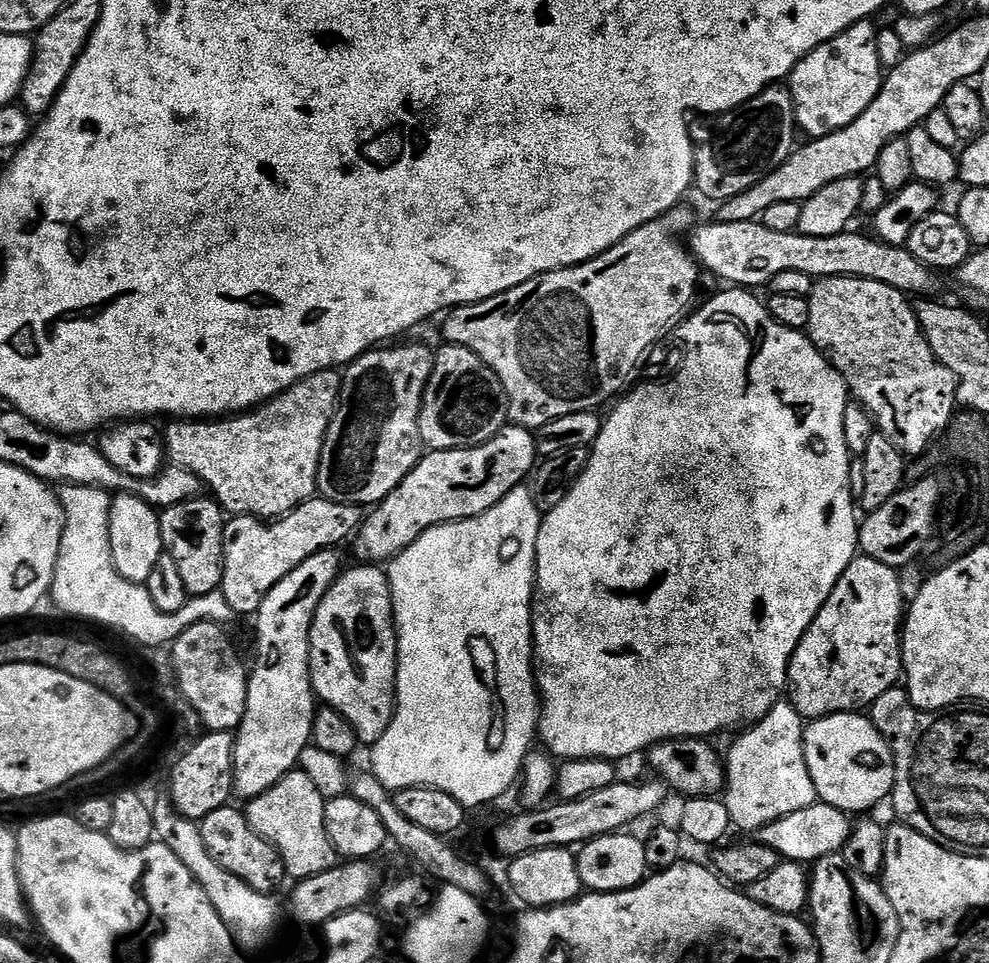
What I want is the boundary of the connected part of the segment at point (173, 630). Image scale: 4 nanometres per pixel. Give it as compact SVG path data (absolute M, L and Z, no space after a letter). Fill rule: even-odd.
M65 484L59 489L58 497L64 511L64 528L50 600L66 615L77 616L80 620L93 620L108 628L117 628L118 631L133 636L140 646L168 646L195 623L212 621L224 626L228 624L227 620L237 619L238 613L230 606L230 602L226 602L223 592L219 590L191 597L186 606L182 606L182 610L174 614L162 614L150 599L147 587L122 578L122 574L118 574L114 566L108 529L112 496L102 488Z

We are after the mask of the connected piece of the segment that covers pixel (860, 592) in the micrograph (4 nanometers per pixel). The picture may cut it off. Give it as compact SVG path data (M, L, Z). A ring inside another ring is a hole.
M860 554L838 578L830 598L798 642L788 667L786 696L805 721L867 709L886 690L901 683L906 596L904 600L900 576L897 569Z

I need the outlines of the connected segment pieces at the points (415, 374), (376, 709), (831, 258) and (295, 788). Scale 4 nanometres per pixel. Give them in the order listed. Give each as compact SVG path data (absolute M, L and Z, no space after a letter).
M399 344L377 346L343 369L340 404L324 439L316 479L317 493L325 500L375 506L421 458L420 407L436 357L424 344Z
M365 563L356 567L360 568L345 567L341 571L314 614L314 622L310 630L310 674L312 675L312 691L316 693L317 697L327 707L342 714L342 718L346 718L346 722L350 722L350 726L356 731L356 739L361 745L371 746L376 743L378 738L382 738L386 726L390 726L392 716L396 713L396 617L392 614L392 591L387 571L383 567Z
M755 220L729 224L711 223L704 224L701 228L699 225L691 233L690 251L696 257L696 263L705 273L713 272L714 275L729 280L729 285L745 290L760 290L756 288L763 284L764 287L771 285L774 274L782 274L782 270L798 270L798 274L813 278L853 276L882 282L905 294L932 294L936 288L937 273L920 264L918 258L908 252L907 247L886 244L871 235L859 236L853 230L845 230L826 238L814 238L803 236L798 230L778 234L775 230L766 230L762 222Z
M304 771L288 772L270 790L247 801L246 815L250 826L276 848L282 858L284 871L299 882L314 874L330 870L338 862L330 834L326 834L326 799L318 792Z

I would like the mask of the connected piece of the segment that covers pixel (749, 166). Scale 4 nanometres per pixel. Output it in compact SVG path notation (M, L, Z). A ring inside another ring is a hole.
M784 86L764 89L750 98L750 102L727 113L720 122L720 129L704 145L696 148L694 177L695 191L715 202L734 198L742 194L742 190L750 190L750 186L762 182L762 178L786 162L798 137L796 107L791 91Z

